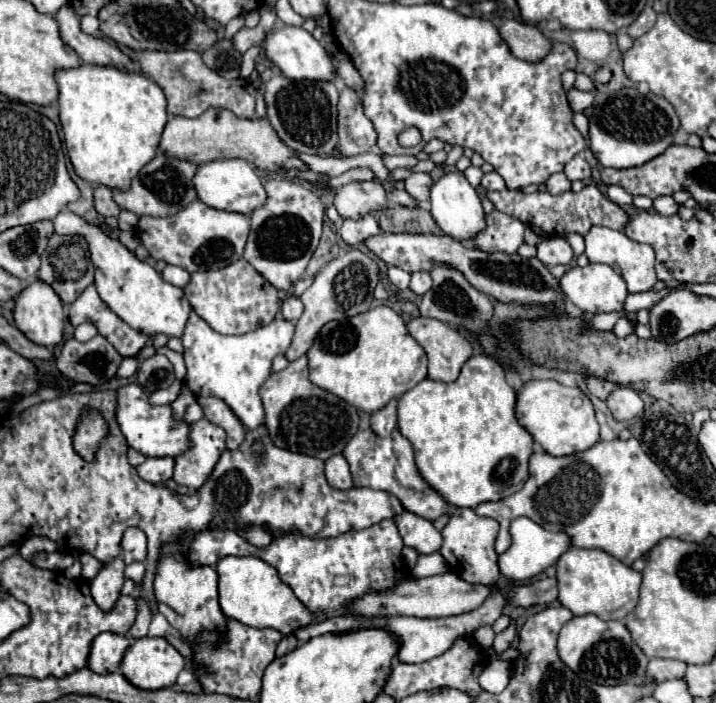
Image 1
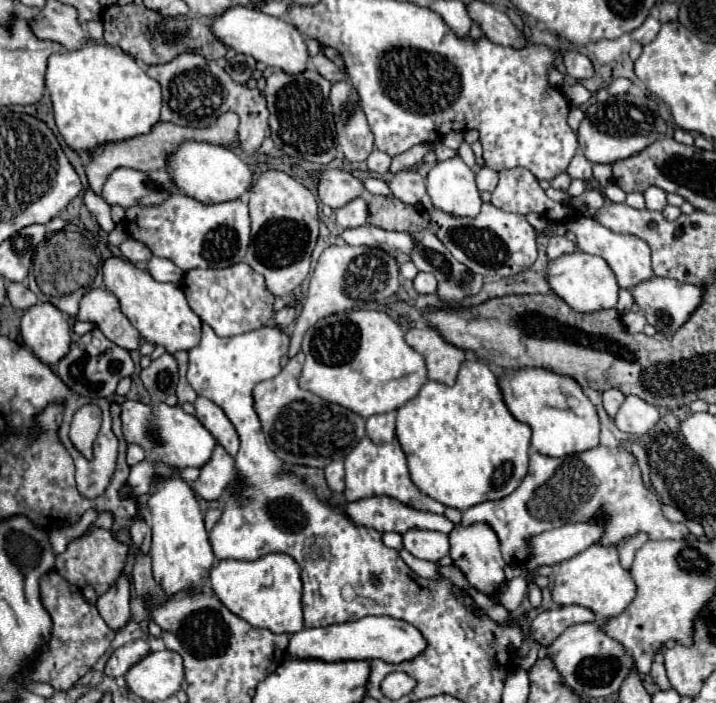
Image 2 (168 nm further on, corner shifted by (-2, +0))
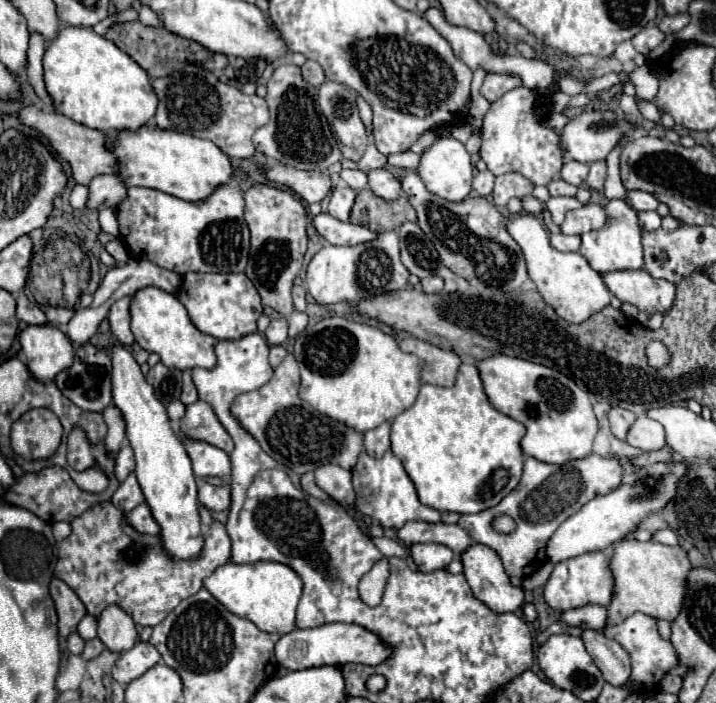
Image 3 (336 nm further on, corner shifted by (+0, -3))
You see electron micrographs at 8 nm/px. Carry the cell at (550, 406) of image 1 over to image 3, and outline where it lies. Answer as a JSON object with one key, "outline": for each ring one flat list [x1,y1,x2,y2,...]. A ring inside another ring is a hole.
{"outline":[[491,355,489,359,481,359,477,361,477,369,491,405,525,425,527,433,521,439,525,455,557,465,591,455,597,417,589,393,579,389,573,379,545,365,509,355]]}

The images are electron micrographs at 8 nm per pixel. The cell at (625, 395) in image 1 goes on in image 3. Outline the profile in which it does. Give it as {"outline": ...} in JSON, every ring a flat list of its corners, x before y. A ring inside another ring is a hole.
{"outline":[[639,417,635,425,629,429,627,443,631,447,637,447,641,451,657,451,665,447,665,429,661,423,649,419,649,417]]}

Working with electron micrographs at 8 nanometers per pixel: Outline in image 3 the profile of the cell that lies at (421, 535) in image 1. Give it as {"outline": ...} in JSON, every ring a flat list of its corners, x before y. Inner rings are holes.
{"outline":[[417,543,411,547,411,555,419,571,433,573,445,569,453,561,453,551,445,545,437,543]]}

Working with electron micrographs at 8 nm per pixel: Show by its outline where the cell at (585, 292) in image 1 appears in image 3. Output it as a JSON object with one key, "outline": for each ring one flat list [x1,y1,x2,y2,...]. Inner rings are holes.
{"outline":[[531,213,509,215,505,221,505,229,509,231,509,235,513,235,517,245,521,247,527,261,529,277,537,285,537,291,555,309,559,317,571,323,581,323,609,305,611,293,605,287,601,275,593,271,591,265,579,253,561,253,553,249,549,243,549,233,545,233,547,229,543,225,543,219]]}

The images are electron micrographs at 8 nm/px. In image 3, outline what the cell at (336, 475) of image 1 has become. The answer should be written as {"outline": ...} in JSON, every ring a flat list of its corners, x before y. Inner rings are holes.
{"outline":[[329,463,325,467,317,467,315,483,331,499,341,503,343,507,353,507,355,505,355,491,353,491,353,483,351,483,351,471]]}

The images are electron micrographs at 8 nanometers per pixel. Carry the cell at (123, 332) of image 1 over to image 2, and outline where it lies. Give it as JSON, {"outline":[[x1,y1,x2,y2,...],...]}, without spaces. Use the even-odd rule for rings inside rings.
{"outline":[[105,288,89,290,81,298,77,320,95,324,113,344,125,350,137,350,141,344,141,334,131,326,131,322,119,310,117,298]]}

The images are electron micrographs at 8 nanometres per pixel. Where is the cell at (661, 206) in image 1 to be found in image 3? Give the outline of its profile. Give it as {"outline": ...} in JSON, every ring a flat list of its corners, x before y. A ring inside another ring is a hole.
{"outline":[[627,191,625,201,635,209,635,211,655,211,659,201,645,191]]}

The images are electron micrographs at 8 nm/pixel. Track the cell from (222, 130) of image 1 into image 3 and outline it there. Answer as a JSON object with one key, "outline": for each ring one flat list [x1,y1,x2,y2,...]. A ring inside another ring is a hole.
{"outline":[[23,105,19,111,17,111,17,119,39,131,47,141,49,145,57,151,57,155,61,159,65,159,69,165,71,165,71,173,73,173,73,179,81,185,89,185,89,181,99,175,99,173,117,173,119,171,119,163,117,159,113,157,113,153,107,149,105,145,105,135,101,131,95,131,95,129,89,129,85,125,79,125,75,121,71,121,69,117,61,115,61,113,55,113,55,111,49,111,49,113,43,113,41,107,37,105]]}

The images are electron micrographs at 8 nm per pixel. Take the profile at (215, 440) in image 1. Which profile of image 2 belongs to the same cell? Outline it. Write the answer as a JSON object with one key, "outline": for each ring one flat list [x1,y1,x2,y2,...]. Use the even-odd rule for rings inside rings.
{"outline":[[215,446,211,460,203,464,199,480,193,484,193,490,205,500,219,500,223,496,225,486,231,482,231,456]]}

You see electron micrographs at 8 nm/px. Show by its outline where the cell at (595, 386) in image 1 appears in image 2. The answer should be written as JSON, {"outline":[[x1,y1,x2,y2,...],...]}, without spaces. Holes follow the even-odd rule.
{"outline":[[615,388,603,392,603,406,605,406,605,410,607,410,609,416,615,416,615,412,617,412,617,408,621,406,623,400,625,400,623,392,619,392,619,390,615,390]]}

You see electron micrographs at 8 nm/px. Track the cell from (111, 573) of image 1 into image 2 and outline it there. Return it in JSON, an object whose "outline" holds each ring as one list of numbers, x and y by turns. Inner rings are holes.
{"outline":[[127,574,119,576,119,580,115,580,115,584,111,584,111,588,97,598,97,610,101,614,101,618,107,622,109,628,119,630,121,626,127,624,131,612,129,612,129,578]]}

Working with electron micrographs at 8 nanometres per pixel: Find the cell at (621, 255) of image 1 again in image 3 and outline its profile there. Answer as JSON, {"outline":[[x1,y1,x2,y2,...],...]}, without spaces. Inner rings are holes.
{"outline":[[613,199,603,207,607,213,605,227,601,227,601,231,589,231,581,235,583,243,581,243,579,253,589,261,589,265,597,273,641,269,643,267,643,247,641,247,641,225,637,221,637,213,621,199]]}

